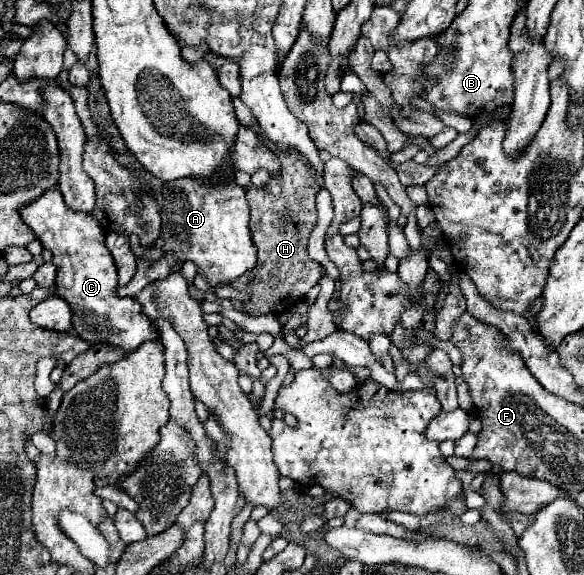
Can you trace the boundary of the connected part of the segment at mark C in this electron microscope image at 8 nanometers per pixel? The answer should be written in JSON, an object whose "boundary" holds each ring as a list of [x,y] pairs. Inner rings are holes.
{"boundary":[[[49,189],[41,199],[21,207],[21,219],[35,231],[43,247],[53,253],[53,263],[57,267],[57,295],[71,305],[73,327],[83,341],[89,345],[113,345],[127,355],[141,343],[159,339],[155,325],[143,313],[141,303],[135,303],[133,297],[117,295],[117,267],[105,247],[105,231],[91,213],[81,215],[71,211],[63,203],[61,191]]]}

